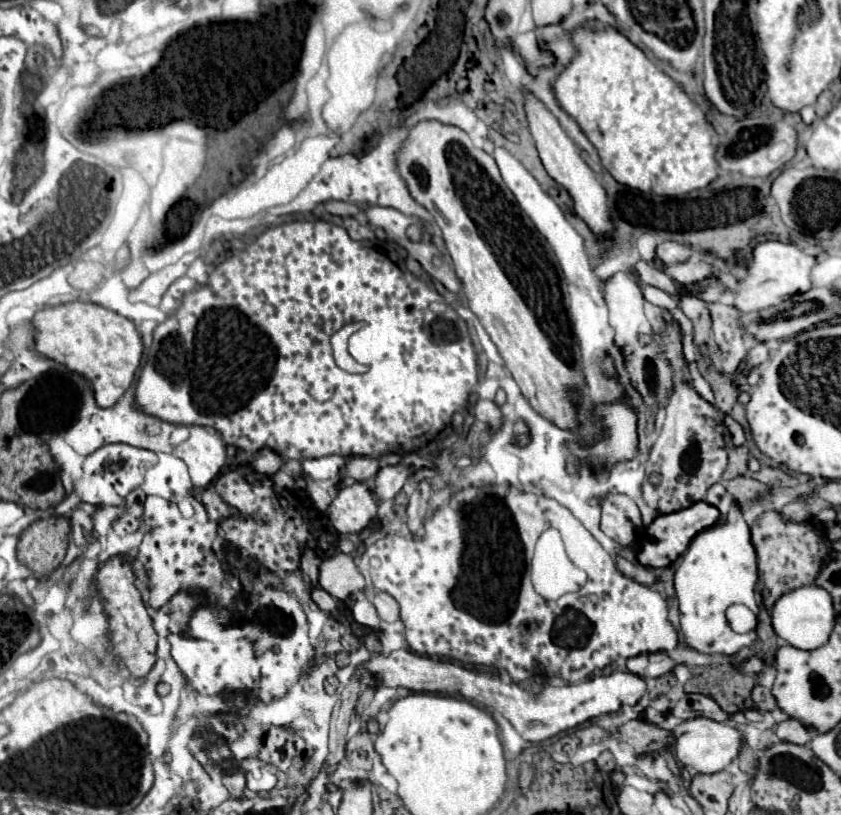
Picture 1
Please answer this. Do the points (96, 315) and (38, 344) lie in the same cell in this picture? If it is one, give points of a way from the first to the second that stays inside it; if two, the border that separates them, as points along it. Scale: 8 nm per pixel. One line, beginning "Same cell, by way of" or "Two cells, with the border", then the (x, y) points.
Same cell, by way of (67, 332)

